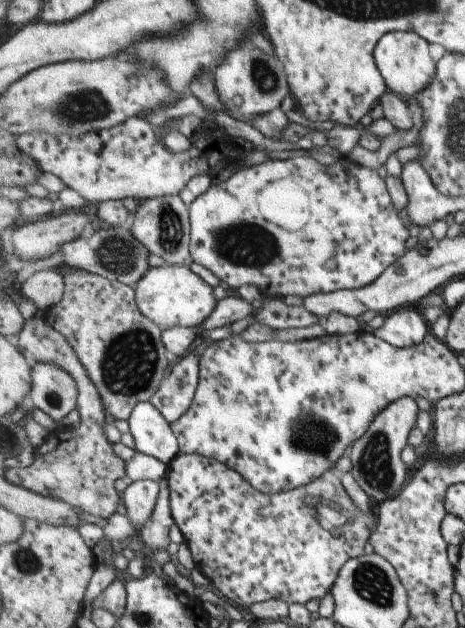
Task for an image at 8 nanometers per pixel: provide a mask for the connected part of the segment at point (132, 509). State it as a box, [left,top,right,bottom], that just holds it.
[123,479,160,530]

